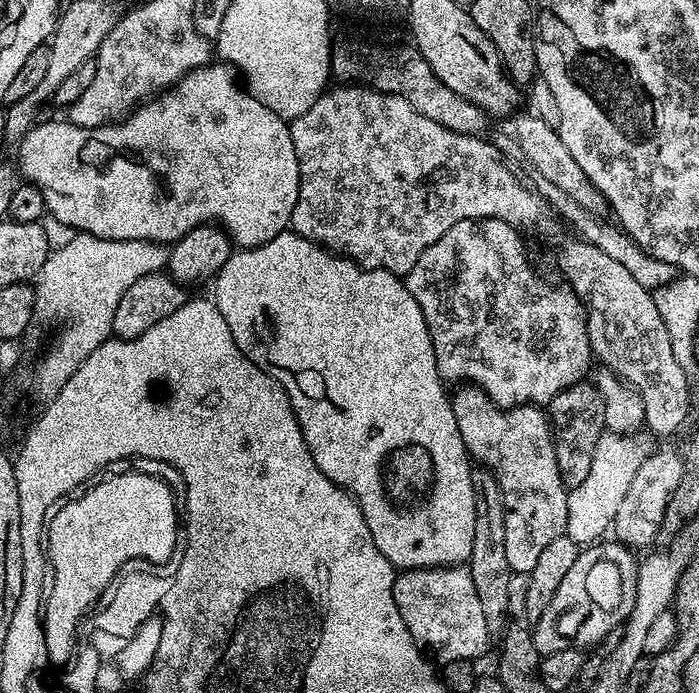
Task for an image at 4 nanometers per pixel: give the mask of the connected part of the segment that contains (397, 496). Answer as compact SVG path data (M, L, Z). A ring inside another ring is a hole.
M285 230L278 234L278 238L270 238L270 242L262 246L233 251L226 266L222 266L220 273L214 277L215 284L216 305L222 318L226 318L226 326L230 326L230 334L234 334L234 342L238 342L238 350L242 350L242 354L246 354L250 362L254 362L263 372L274 377L286 390L298 426L302 430L302 438L314 462L322 470L322 474L326 474L326 478L330 478L337 486L345 488L355 496L356 504L362 510L362 518L366 518L366 526L370 526L374 546L382 550L384 557L392 563L393 569L450 568L468 561L470 546L474 546L476 513L472 485L473 465L470 463L467 450L464 449L462 434L458 434L458 422L454 418L449 393L444 393L446 384L438 374L426 318L422 318L422 310L418 302L414 302L403 279L395 276L393 272L387 272L385 268L362 268L353 260L334 258L333 253L315 244L313 240L302 238L297 232Z

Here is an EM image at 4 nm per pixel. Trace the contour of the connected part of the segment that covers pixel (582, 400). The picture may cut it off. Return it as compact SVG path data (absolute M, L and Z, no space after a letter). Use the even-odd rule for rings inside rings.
M581 382L562 390L562 394L547 404L546 415L552 426L554 450L564 487L571 490L582 486L582 481L590 474L590 466L594 466L594 450L598 450L598 442L606 432L604 403L595 383Z

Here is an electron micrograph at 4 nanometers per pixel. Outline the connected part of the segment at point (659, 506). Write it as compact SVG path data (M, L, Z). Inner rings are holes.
M660 448L635 465L636 473L630 478L630 486L626 486L626 495L618 506L618 514L614 514L611 535L619 543L628 545L633 550L647 549L656 535L661 535L663 519L666 518L667 504L678 487L682 477L683 458L679 451L672 448Z

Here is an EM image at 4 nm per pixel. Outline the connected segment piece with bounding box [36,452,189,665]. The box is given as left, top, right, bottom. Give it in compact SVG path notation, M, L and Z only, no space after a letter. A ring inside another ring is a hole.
M128 452L128 456L116 456L116 460L104 460L100 468L92 468L88 476L77 480L70 488L60 491L40 516L39 556L43 561L39 603L36 603L36 621L40 636L55 664L64 664L70 644L74 622L80 608L86 606L114 568L128 556L150 556L152 560L164 560L172 548L172 542L180 536L189 542L188 496L182 496L182 474L164 474L164 456L148 456L148 452Z

